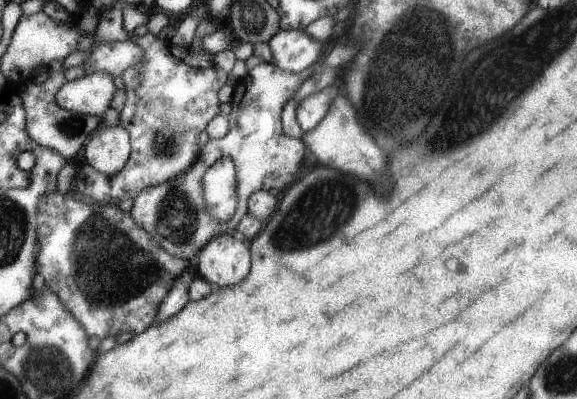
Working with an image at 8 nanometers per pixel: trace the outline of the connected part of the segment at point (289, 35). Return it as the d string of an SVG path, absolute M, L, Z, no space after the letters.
M279 29L267 42L272 54L271 64L287 72L299 72L313 66L321 54L321 44L301 29Z

